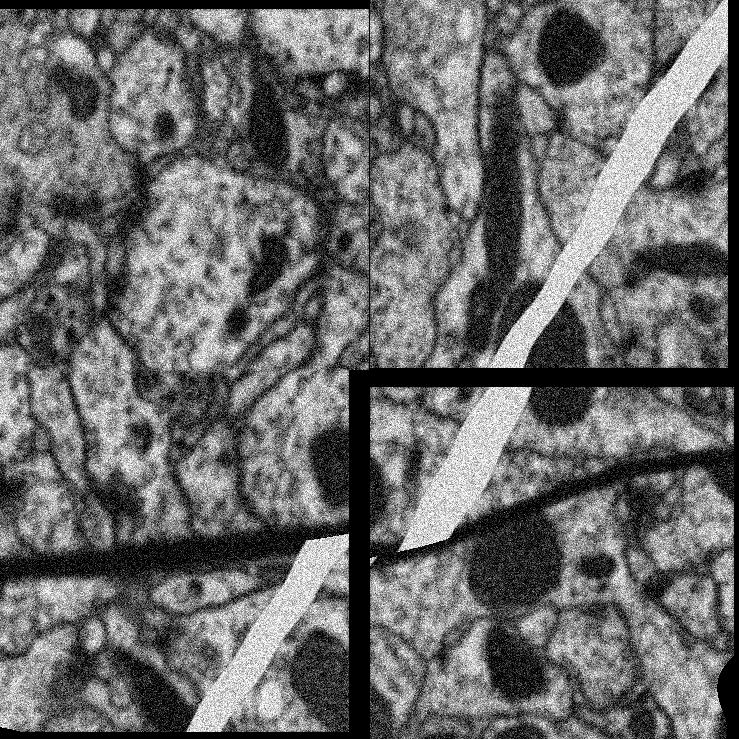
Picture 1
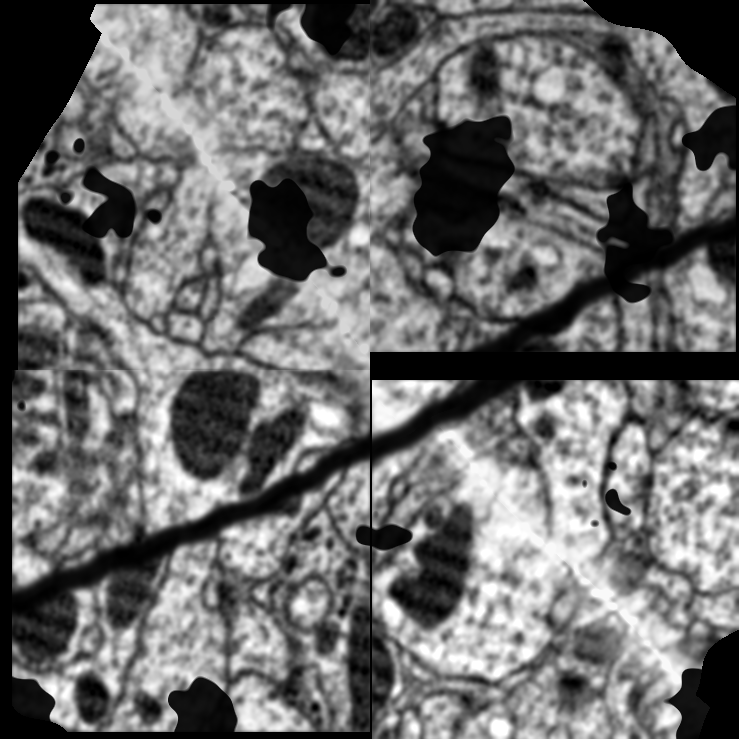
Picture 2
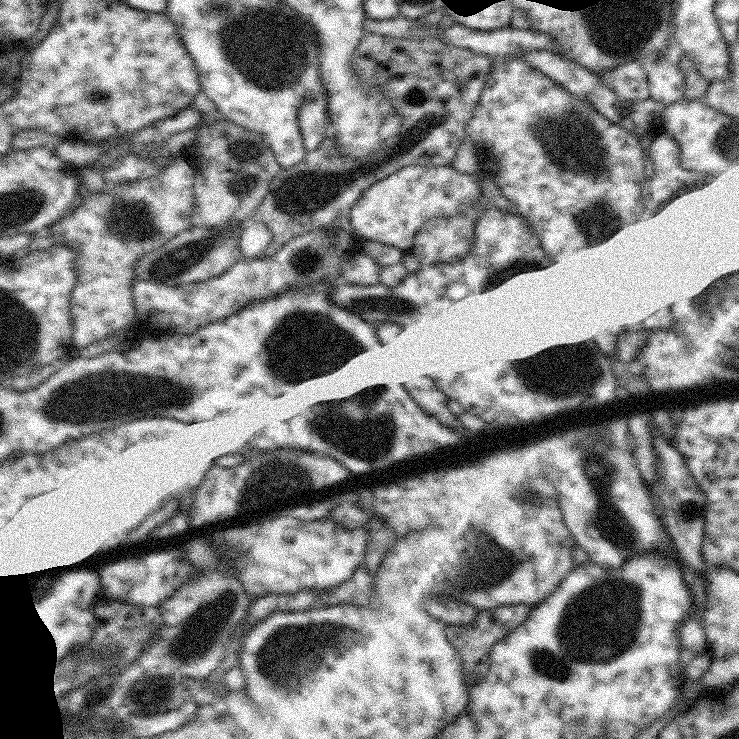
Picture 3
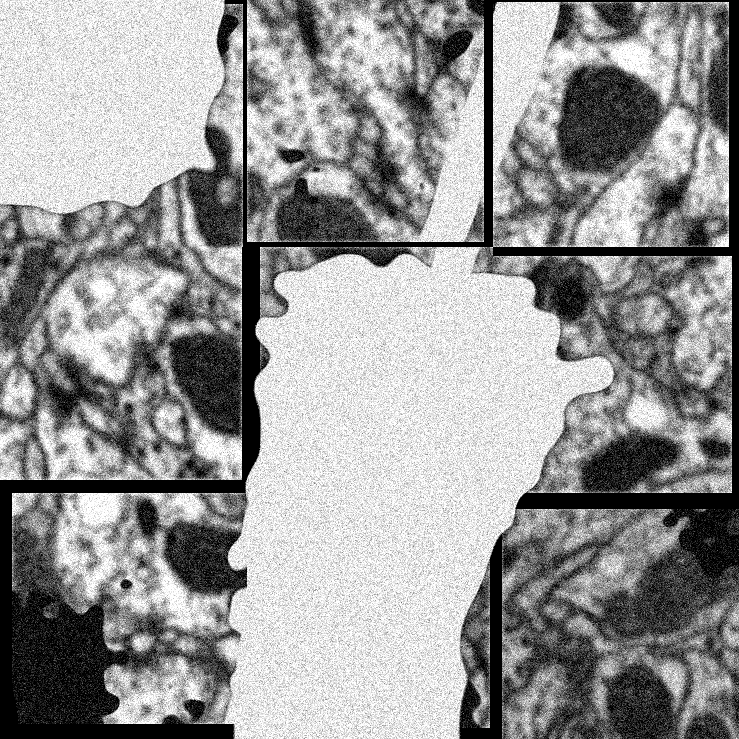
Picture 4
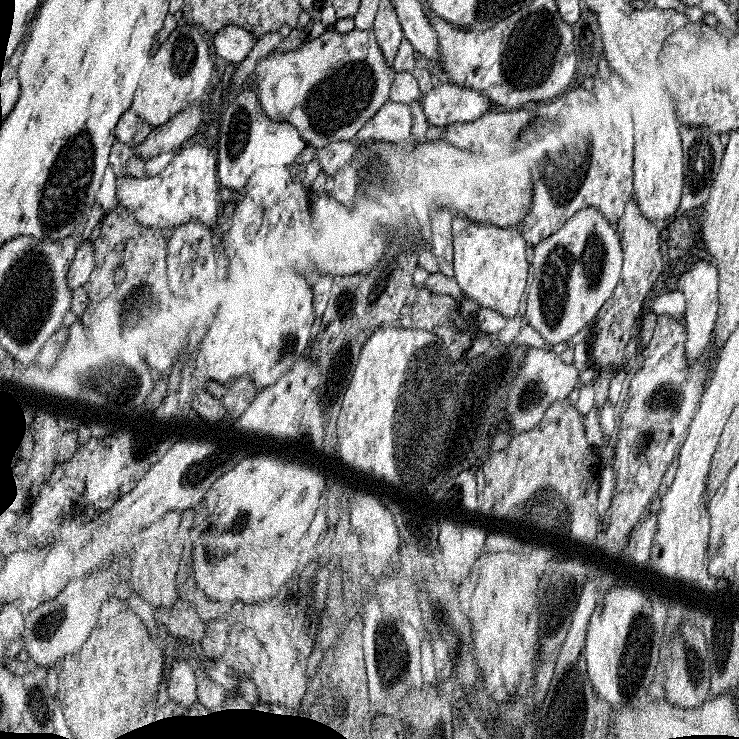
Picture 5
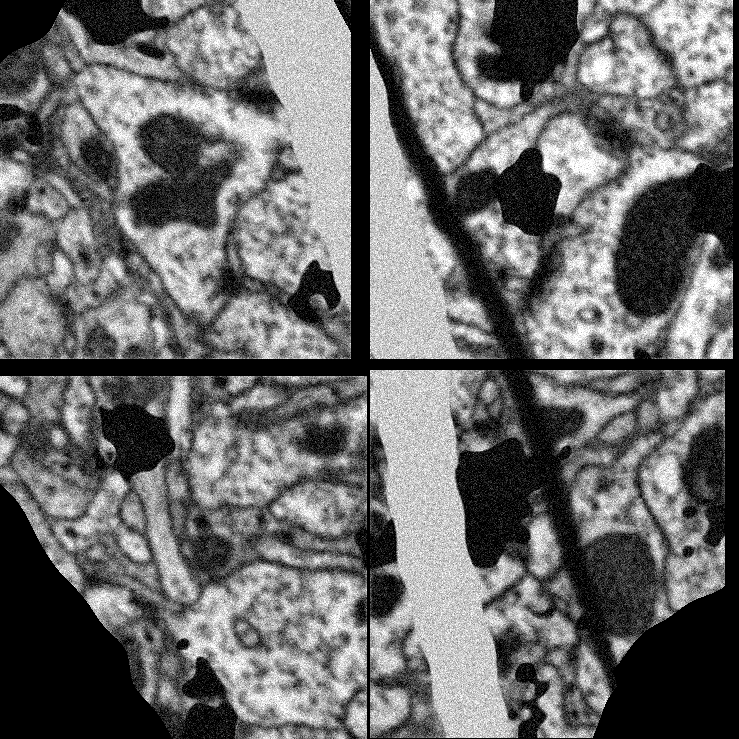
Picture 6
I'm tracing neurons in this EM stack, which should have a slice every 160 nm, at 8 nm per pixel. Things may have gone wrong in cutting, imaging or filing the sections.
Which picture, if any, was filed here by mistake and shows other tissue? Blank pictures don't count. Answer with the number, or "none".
5

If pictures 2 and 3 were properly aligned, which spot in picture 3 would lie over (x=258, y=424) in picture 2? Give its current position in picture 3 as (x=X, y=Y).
(x=337, y=413)

